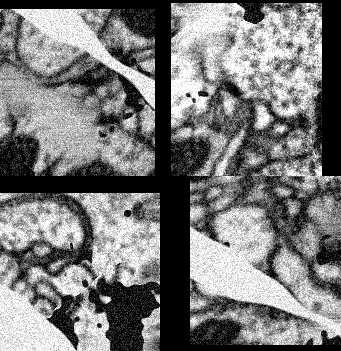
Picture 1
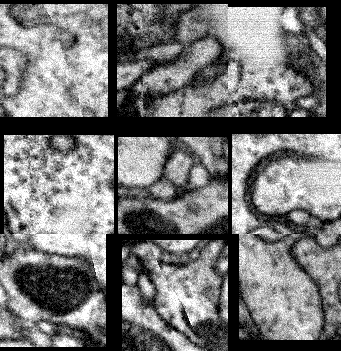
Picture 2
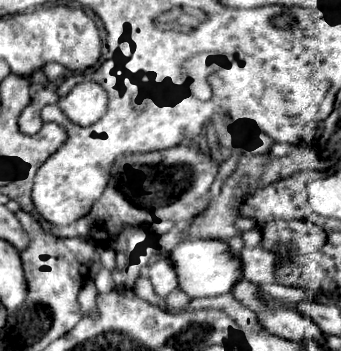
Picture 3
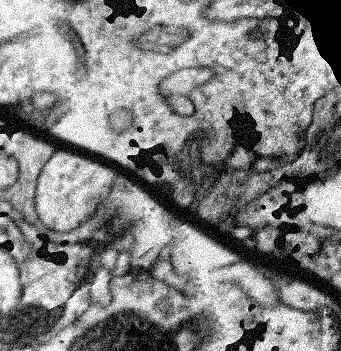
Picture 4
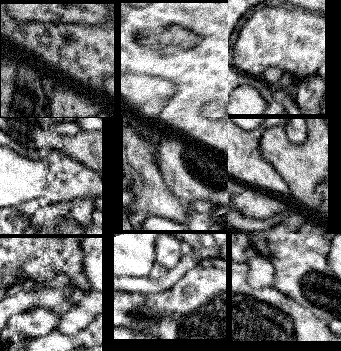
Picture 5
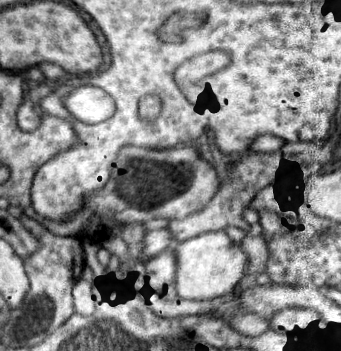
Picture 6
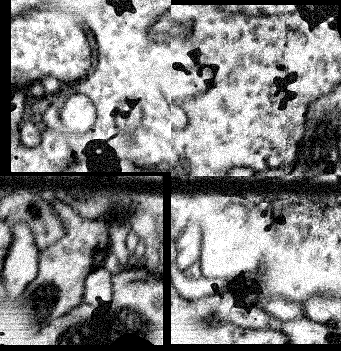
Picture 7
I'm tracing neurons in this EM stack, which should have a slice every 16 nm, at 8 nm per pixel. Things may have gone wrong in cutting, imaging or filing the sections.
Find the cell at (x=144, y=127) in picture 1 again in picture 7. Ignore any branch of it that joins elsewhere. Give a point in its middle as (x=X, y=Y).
(x=188, y=247)

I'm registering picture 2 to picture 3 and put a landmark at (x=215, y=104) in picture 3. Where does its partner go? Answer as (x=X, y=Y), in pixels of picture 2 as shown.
(x=0, y=99)

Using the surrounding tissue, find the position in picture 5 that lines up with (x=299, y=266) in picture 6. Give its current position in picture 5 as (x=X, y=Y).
(x=51, y=257)

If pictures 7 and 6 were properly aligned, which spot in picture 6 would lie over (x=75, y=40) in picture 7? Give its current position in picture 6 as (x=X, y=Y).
(x=83, y=36)

